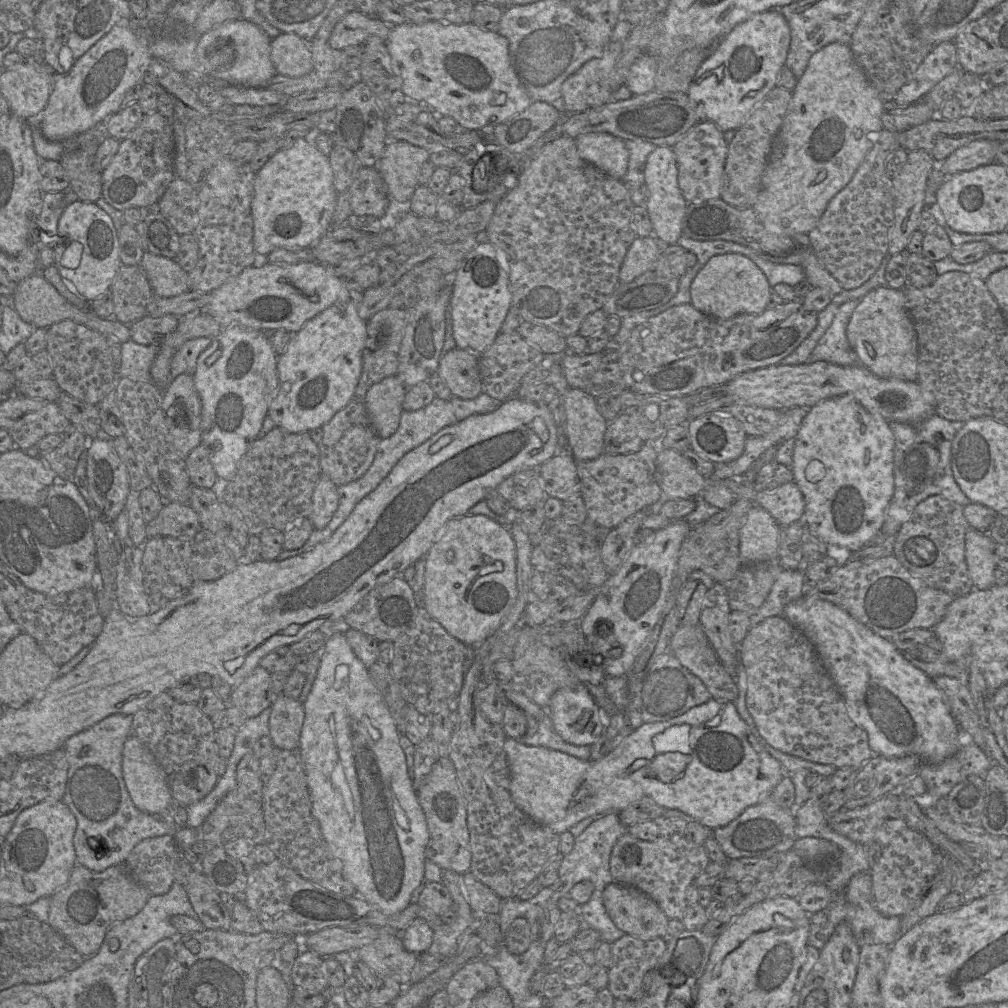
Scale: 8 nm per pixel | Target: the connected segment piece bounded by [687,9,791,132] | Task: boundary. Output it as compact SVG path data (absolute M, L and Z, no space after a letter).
M779 9L753 15L722 39L690 83L687 95L699 106L701 121L714 122L723 132L737 130L754 108L777 86L791 43L789 24Z

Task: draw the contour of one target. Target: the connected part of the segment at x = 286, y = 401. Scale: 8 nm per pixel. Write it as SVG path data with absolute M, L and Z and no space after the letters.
M351 292L352 299L347 303L335 304L309 320L297 333L292 335L287 350L277 361L278 394L269 406L268 416L275 427L291 433L310 432L324 426L350 401L362 370L362 352L366 342L367 321L358 315L360 292Z

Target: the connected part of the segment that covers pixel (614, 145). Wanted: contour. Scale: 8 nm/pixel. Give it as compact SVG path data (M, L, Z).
M598 132L581 135L575 141L579 156L586 162L618 180L622 180L626 175L629 153L624 140L608 133Z

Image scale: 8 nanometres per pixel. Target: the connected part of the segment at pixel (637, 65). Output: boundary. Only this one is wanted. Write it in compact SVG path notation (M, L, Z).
M651 52L641 54L630 66L625 85L633 95L641 95L655 90L658 63Z

